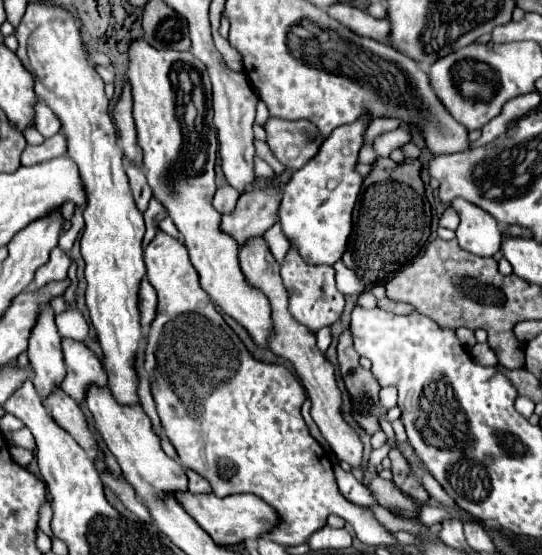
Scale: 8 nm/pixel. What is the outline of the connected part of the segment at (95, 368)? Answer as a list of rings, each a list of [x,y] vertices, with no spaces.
[[[63,338],[61,346],[67,366],[67,374],[61,386],[69,396],[73,396],[73,400],[77,402],[85,400],[85,390],[89,384],[99,384],[99,386],[107,384],[107,376],[101,360],[85,342]]]

